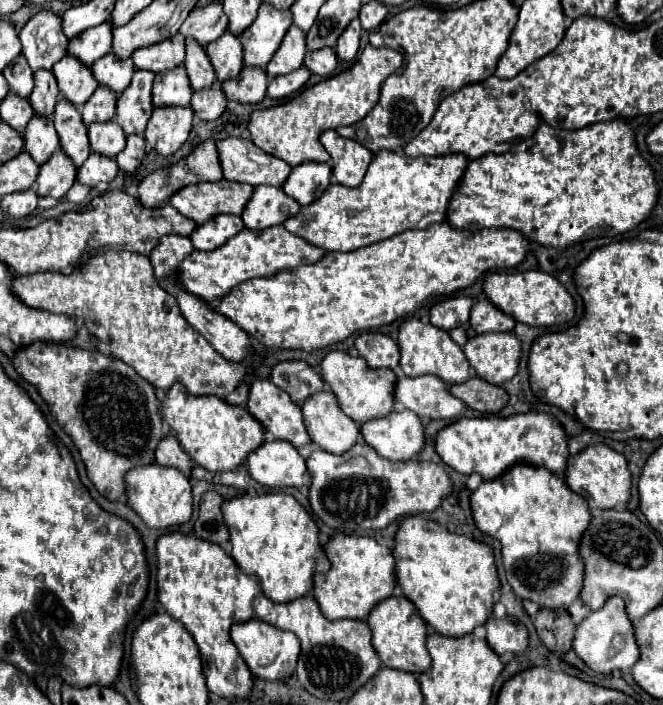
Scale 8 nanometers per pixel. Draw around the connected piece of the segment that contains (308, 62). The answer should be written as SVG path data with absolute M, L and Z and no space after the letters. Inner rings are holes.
M324 48L324 50L312 50L306 54L304 58L304 66L308 66L308 70L312 74L318 74L322 78L328 78L334 74L336 70L336 52L332 48Z

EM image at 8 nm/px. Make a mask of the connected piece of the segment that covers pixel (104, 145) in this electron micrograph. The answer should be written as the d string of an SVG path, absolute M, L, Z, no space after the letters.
M114 120L110 122L96 122L88 126L88 138L90 138L90 148L92 152L116 158L118 152L124 150L126 146L126 134L116 126Z

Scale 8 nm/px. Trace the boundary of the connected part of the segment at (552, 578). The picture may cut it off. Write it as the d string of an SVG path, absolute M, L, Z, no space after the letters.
M512 466L512 470L504 472L500 478L494 478L492 482L482 482L470 494L470 508L478 530L500 542L506 578L518 598L532 600L542 608L568 608L570 602L578 600L584 574L578 544L582 532L590 522L590 512L586 500L568 490L564 478L548 470L540 470L538 466Z

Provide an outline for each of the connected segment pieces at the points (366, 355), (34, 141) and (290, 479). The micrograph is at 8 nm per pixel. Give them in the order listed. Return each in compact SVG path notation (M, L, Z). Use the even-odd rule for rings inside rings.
M362 332L356 338L354 348L370 368L396 368L400 362L398 344L380 332Z
M34 116L24 130L24 150L28 150L36 164L44 164L58 146L58 134L54 130L52 116Z
M266 440L248 454L246 458L248 474L270 488L288 488L288 486L308 486L310 474L306 470L306 460L296 452L288 442Z

